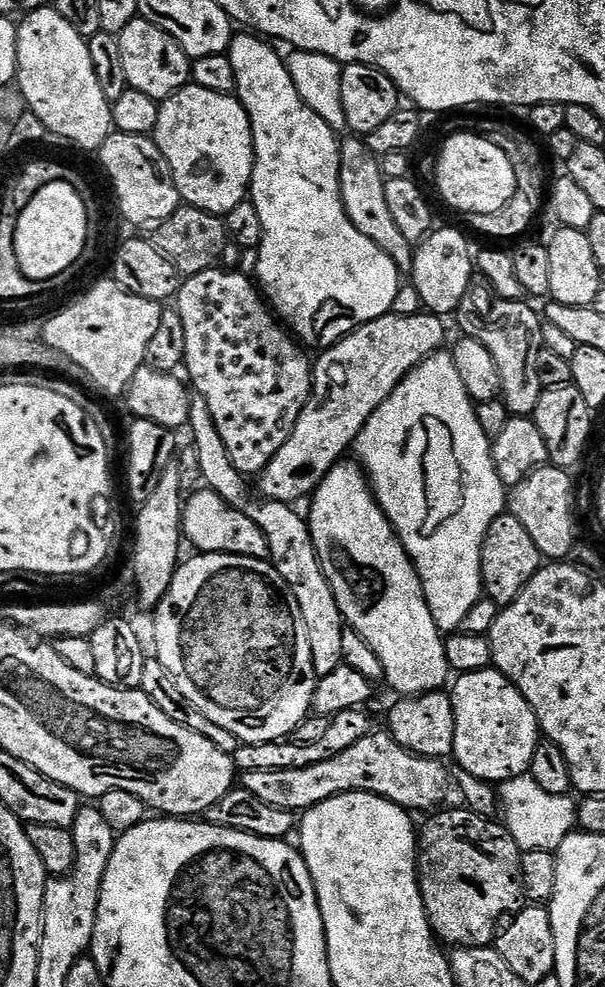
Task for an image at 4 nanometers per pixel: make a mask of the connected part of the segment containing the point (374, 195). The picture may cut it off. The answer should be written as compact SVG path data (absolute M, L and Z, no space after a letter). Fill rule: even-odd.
M346 138L340 140L340 193L346 214L374 246L378 246L389 258L395 262L396 267L408 270L412 267L412 254L414 246L406 242L402 230L390 215L390 206L386 203L384 193L384 172L380 169L380 161L369 151L367 143L360 138Z

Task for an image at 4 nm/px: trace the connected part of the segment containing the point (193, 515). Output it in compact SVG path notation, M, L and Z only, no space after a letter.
M207 486L193 491L183 501L184 518L182 521L182 536L185 541L193 544L197 553L225 552L231 556L245 556L246 558L258 558L268 560L268 543L266 534L245 512L236 508L229 508L221 496L214 494Z

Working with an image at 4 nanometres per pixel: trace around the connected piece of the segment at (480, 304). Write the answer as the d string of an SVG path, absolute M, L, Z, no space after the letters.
M473 286L457 306L454 321L456 320L457 326L464 331L461 333L467 339L482 342L482 346L490 350L490 358L494 358L494 366L498 366L500 375L500 396L509 413L512 416L531 417L536 411L541 394L541 389L534 386L530 379L530 365L534 355L532 332L541 331L542 320L537 309L535 312L530 305L523 304L522 301L520 298L497 296L495 291L487 286Z

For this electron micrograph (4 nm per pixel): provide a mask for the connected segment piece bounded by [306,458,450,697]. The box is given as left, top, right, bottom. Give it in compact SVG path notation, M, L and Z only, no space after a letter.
M341 459L339 464L331 468L310 497L312 509L306 512L306 519L314 550L330 582L330 590L334 590L334 598L338 602L338 610L344 616L345 625L362 634L370 650L378 654L378 662L382 662L384 667L386 684L400 692L398 694L401 697L422 696L428 692L441 691L450 680L444 649L445 637L434 622L408 551L402 546L386 514L380 509L376 493L372 491L364 470L349 460Z

